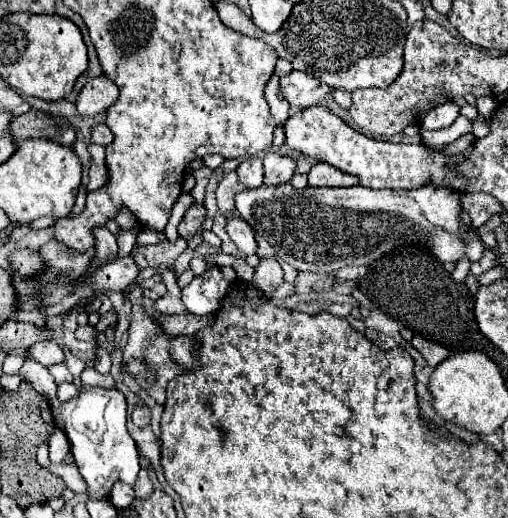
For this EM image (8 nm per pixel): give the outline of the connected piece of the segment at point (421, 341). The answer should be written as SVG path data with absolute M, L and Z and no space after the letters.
M412 336L410 344L428 360L430 366L438 366L442 360L446 360L451 355L451 351L448 348L436 344L436 342L430 342L430 340L422 338L422 336Z

